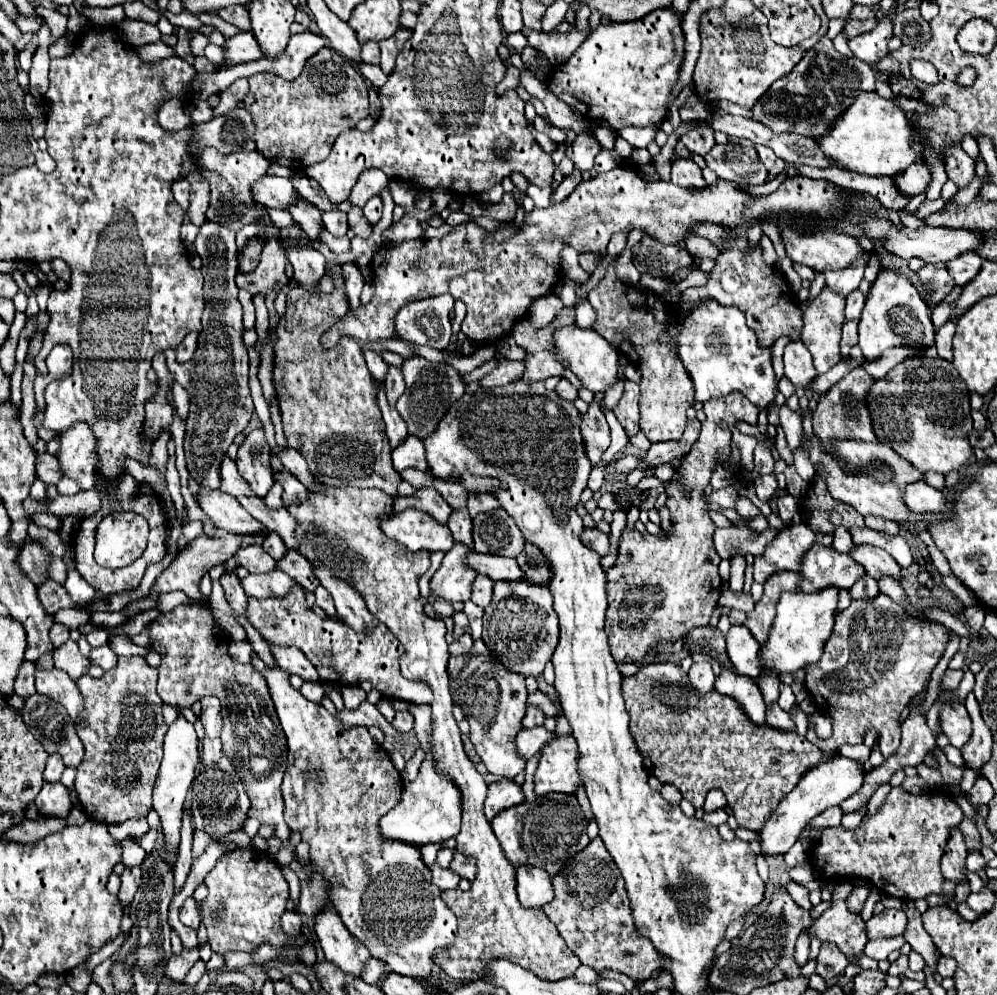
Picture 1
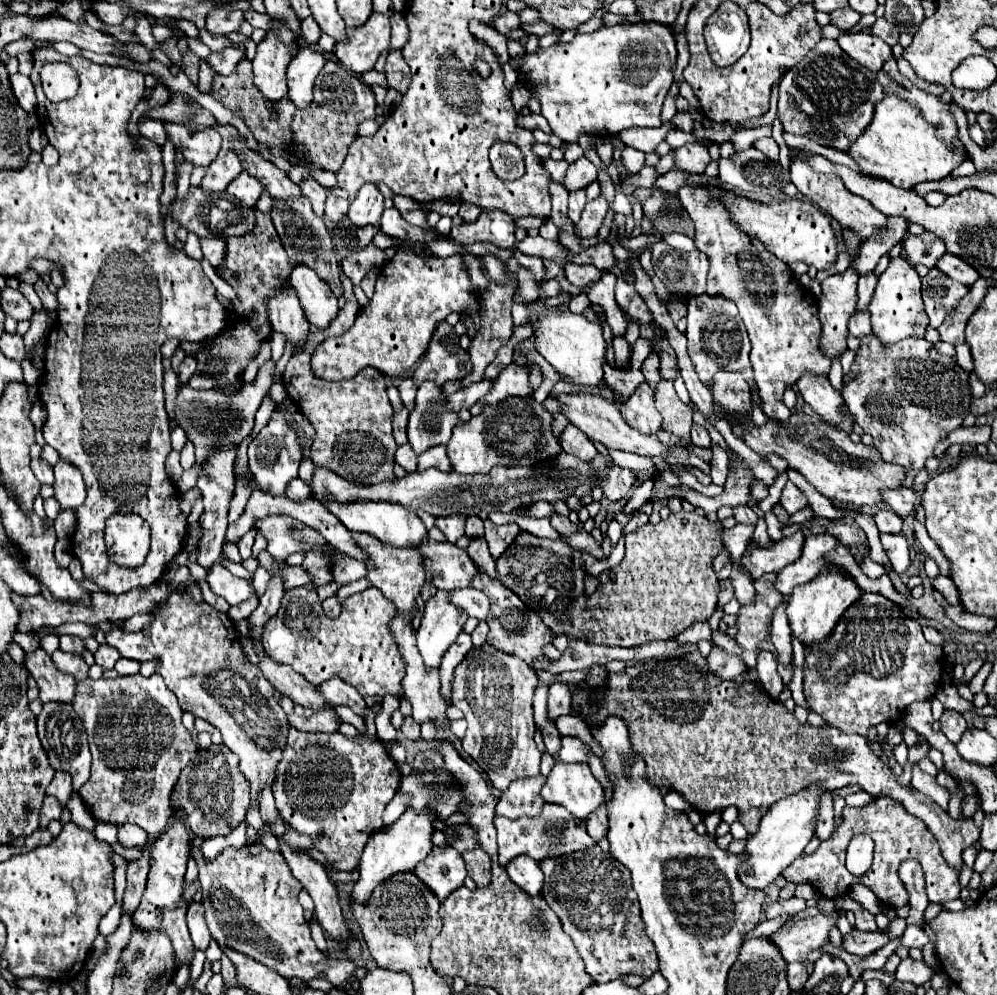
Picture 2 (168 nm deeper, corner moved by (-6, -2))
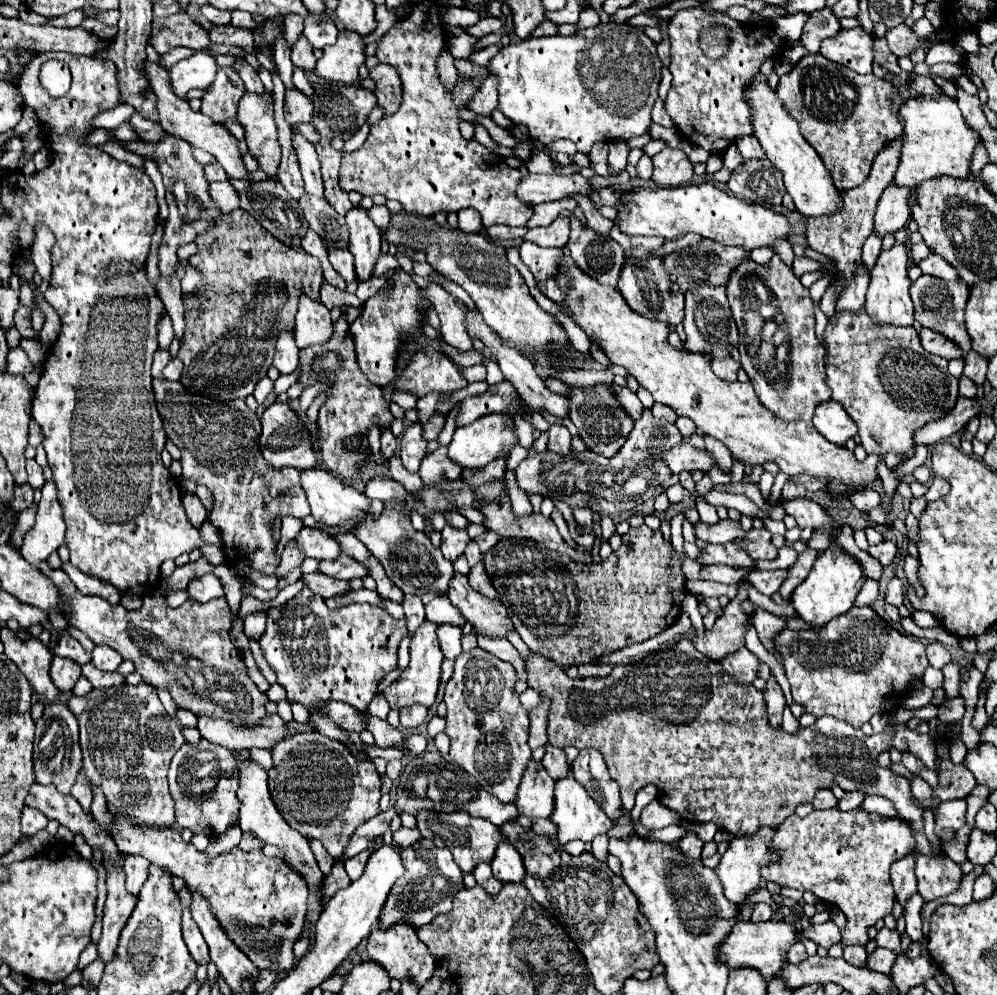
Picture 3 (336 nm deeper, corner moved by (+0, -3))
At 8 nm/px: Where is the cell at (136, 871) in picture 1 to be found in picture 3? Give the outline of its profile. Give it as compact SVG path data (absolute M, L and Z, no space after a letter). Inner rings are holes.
M127 856L125 860L125 872L127 872L127 888L131 894L139 894L139 888L145 884L149 876L149 860L141 856Z

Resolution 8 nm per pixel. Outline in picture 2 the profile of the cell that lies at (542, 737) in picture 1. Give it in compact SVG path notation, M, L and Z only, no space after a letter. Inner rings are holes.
M563 737L561 749L559 749L559 759L565 761L565 763L587 761L587 749L577 737Z

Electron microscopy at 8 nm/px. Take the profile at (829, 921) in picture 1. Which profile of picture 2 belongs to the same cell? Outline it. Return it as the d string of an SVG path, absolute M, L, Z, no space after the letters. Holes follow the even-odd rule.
M833 911L831 915L819 913L815 917L797 921L791 929L779 929L771 935L771 939L773 943L777 943L787 963L805 961L809 953L821 951L829 943L829 931L837 925L839 917L841 911Z

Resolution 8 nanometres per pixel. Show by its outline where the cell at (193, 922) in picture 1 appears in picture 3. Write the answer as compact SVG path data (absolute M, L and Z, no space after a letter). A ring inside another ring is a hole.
M189 908L183 910L183 924L181 926L183 926L183 940L185 940L193 960L197 964L207 964L209 962L209 948L207 948L201 932L199 932L195 920L191 918L191 910Z

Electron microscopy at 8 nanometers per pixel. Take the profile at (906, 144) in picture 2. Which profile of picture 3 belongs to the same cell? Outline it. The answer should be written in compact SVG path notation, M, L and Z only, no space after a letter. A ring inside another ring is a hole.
M941 94L935 98L923 96L919 100L907 100L901 106L901 122L905 124L905 130L901 136L903 154L893 180L895 184L915 188L921 182L939 174L947 174L953 178L969 176L973 150L981 142L981 136L965 122L955 98Z

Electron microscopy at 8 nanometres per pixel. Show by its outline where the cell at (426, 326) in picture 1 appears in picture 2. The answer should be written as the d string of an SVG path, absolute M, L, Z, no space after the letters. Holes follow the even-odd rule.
M445 319L439 321L425 355L413 371L415 385L419 387L423 379L433 379L443 385L449 379L465 379L471 371L473 365L459 345L459 335L455 335L453 327Z

